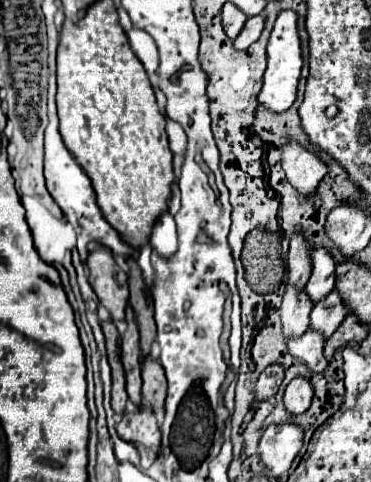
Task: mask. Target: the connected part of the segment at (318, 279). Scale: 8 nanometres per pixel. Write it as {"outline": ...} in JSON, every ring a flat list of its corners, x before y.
{"outline":[[324,246,312,250,312,276,306,284,306,292,314,302,324,298,334,288,336,282,334,268,336,264,332,260,332,254]]}

